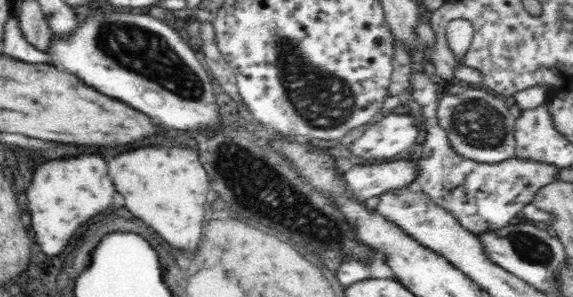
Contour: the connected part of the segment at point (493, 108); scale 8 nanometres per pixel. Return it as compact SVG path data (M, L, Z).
M472 86L458 95L440 96L437 122L447 133L452 151L480 163L500 163L515 157L515 119L500 96L481 86Z

